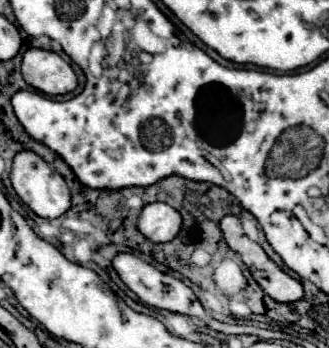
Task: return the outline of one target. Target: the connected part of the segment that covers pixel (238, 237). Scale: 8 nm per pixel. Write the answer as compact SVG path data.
M227 215L223 217L223 221L219 223L223 237L227 241L227 245L241 255L243 263L249 267L253 279L259 283L259 287L277 303L295 303L301 301L301 283L297 279L293 279L291 275L287 275L285 271L281 271L267 255L265 251L251 241L243 229L241 229L241 221L235 215Z

